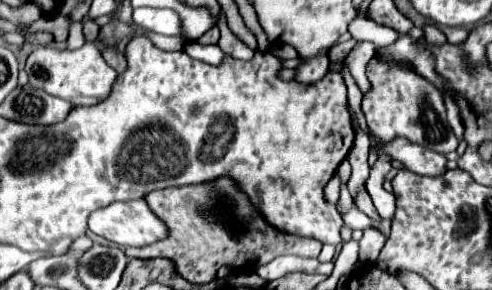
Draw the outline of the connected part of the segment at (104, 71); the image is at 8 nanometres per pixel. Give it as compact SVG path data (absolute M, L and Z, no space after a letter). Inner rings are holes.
M92 20L83 24L85 44L79 49L57 49L51 45L37 47L25 65L25 71L29 73L29 85L39 87L51 95L57 95L61 99L67 99L73 107L77 105L97 105L103 99L109 97L111 85L117 77L117 71L111 69L105 59L101 57L101 51L97 49L95 41L99 35L100 27Z

